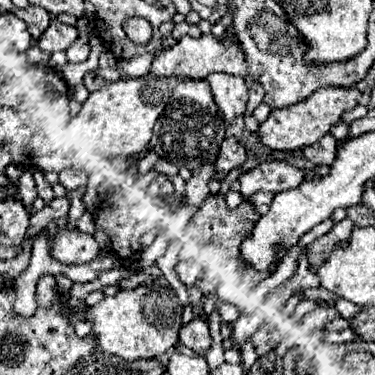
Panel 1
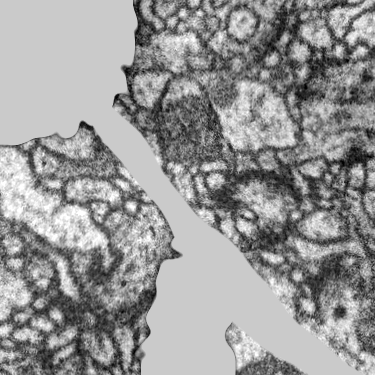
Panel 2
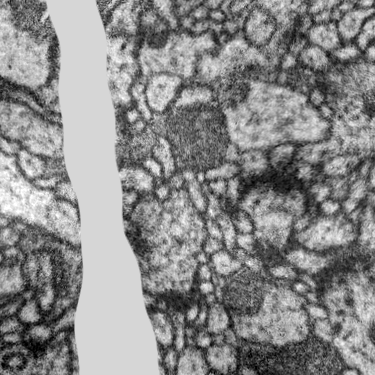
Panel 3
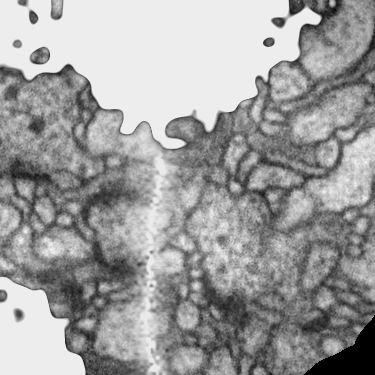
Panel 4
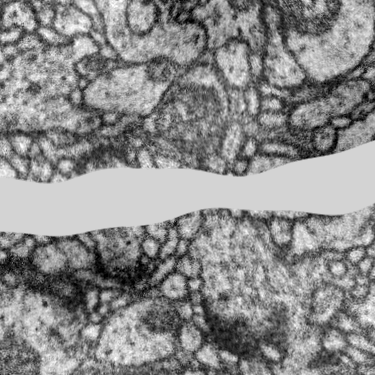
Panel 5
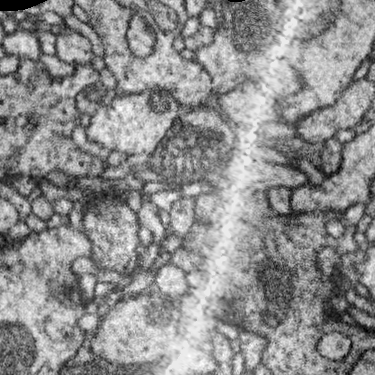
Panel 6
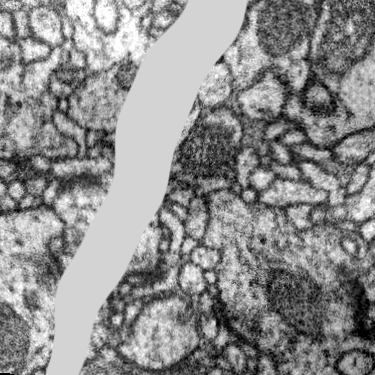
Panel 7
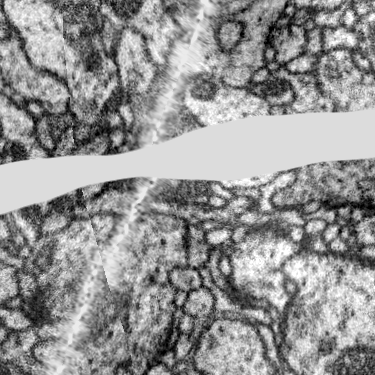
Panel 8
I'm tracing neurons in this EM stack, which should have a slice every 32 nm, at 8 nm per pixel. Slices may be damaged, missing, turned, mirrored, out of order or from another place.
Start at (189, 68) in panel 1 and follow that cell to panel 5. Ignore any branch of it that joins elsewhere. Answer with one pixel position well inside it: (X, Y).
(235, 10)

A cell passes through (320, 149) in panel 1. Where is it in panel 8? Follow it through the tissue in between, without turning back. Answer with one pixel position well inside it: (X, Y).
(41, 133)

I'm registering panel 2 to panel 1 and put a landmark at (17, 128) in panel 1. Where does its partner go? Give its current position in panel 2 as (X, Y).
(365, 120)

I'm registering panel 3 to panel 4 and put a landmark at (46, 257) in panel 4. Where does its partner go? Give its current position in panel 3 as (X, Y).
(345, 245)

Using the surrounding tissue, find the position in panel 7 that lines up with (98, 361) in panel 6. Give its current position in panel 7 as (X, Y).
(125, 363)

